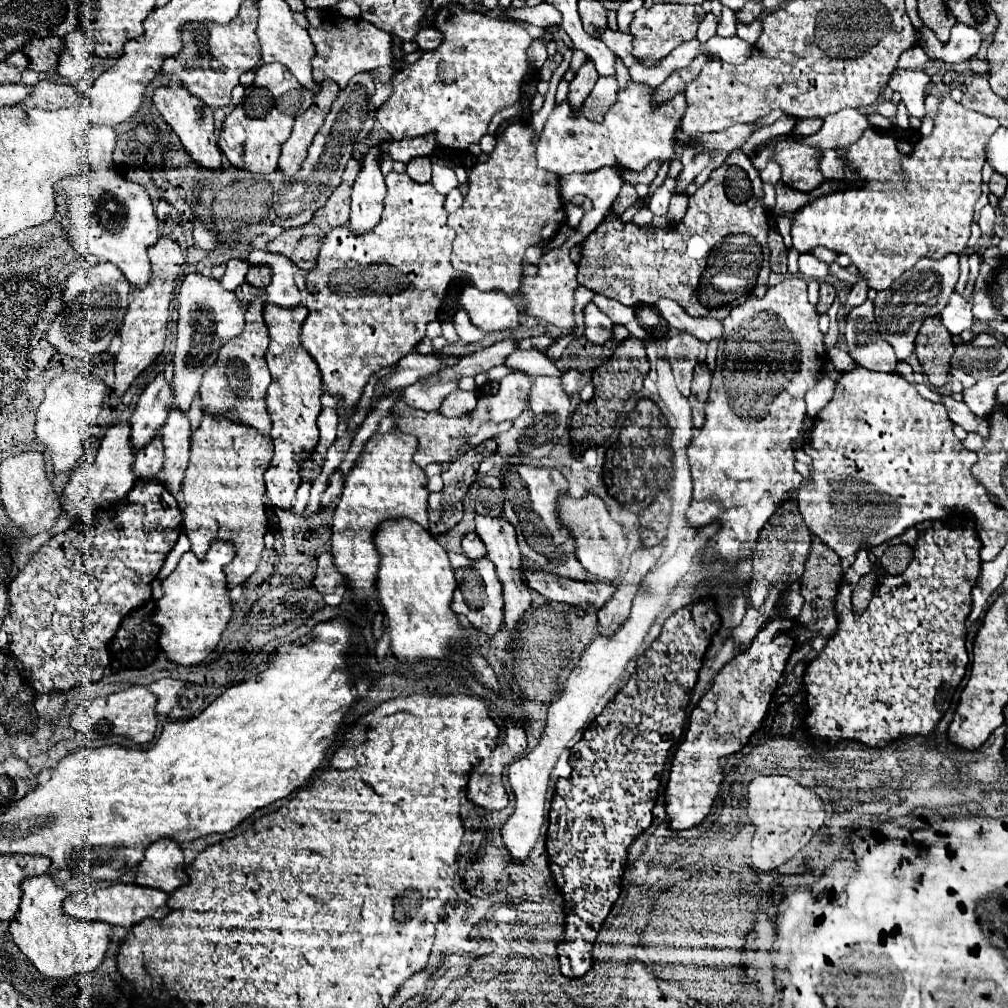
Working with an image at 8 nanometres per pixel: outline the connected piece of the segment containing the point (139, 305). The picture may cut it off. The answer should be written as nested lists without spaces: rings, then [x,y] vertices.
[[[161,235],[159,241],[153,247],[149,247],[149,259],[151,259],[149,289],[135,289],[133,301],[129,303],[123,325],[121,325],[123,345],[115,357],[115,385],[113,385],[113,391],[119,397],[129,389],[133,379],[149,363],[153,363],[155,357],[163,351],[165,329],[167,329],[167,311],[169,311],[169,301],[173,297],[173,285],[181,277],[181,271],[185,265],[185,257],[183,257],[179,243],[173,241],[169,235]]]

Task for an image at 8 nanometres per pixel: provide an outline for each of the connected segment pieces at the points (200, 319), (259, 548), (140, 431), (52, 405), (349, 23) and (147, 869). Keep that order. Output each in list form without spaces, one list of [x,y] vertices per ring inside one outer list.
[[[189,273],[179,289],[179,321],[177,321],[177,349],[173,355],[175,377],[173,377],[173,395],[175,407],[187,411],[195,393],[199,391],[201,377],[205,369],[215,363],[219,349],[235,335],[243,331],[245,323],[245,305],[237,301],[233,291],[221,287],[217,279],[205,277],[201,273]]]
[[[203,413],[201,425],[191,435],[191,459],[189,467],[185,471],[183,479],[183,531],[187,533],[191,541],[191,551],[197,557],[205,557],[211,541],[221,539],[227,543],[233,543],[237,553],[233,561],[223,569],[227,575],[229,587],[235,587],[243,583],[253,571],[257,569],[257,563],[261,561],[261,553],[265,549],[263,535],[267,533],[267,513],[265,513],[265,481],[263,473],[267,465],[271,463],[271,437],[265,437],[259,429],[253,429],[245,423],[233,423],[231,419],[223,415],[211,415]]]
[[[159,373],[141,393],[135,411],[131,415],[131,443],[135,449],[147,445],[163,421],[167,419],[167,401],[171,399],[171,385],[165,379],[165,373]]]
[[[63,371],[45,389],[45,399],[35,415],[35,437],[43,443],[53,459],[53,471],[65,473],[83,455],[83,439],[87,427],[97,421],[97,415],[107,397],[107,385],[97,375],[75,375],[75,371]]]
[[[309,7],[305,9],[305,17],[309,21],[307,29],[309,37],[315,45],[315,57],[311,59],[311,63],[313,63],[313,79],[317,83],[331,79],[343,89],[353,75],[393,63],[391,37],[387,37],[387,33],[383,33],[369,21],[343,17],[335,9],[309,9]]]
[[[173,837],[153,841],[145,851],[145,859],[137,867],[135,883],[171,893],[187,881],[189,877],[185,873],[183,849],[179,841]]]

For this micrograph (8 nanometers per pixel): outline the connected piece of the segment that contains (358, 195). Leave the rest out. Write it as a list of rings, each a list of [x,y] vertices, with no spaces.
[[[369,147],[351,191],[351,231],[365,233],[379,223],[385,197],[385,181],[379,169],[379,147]]]

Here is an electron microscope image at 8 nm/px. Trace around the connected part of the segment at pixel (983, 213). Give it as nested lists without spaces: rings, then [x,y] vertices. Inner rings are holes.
[[[990,204],[985,205],[980,211],[978,225],[982,234],[993,235],[995,225],[996,212],[995,208]]]

